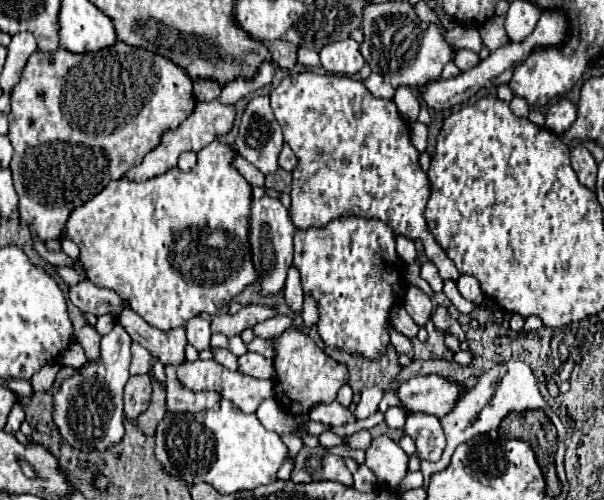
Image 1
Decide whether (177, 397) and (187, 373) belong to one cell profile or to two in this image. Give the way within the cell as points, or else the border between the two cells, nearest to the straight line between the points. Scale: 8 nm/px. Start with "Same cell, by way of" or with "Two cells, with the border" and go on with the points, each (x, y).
Two cells, with the border (177, 367), (177, 377), (178, 380), (181, 382), (181, 385), (183, 385), (183, 387), (188, 388), (188, 390), (192, 390), (192, 392), (216, 391)

